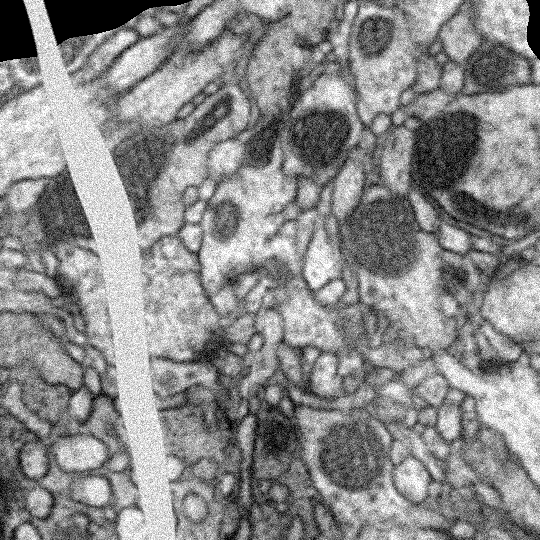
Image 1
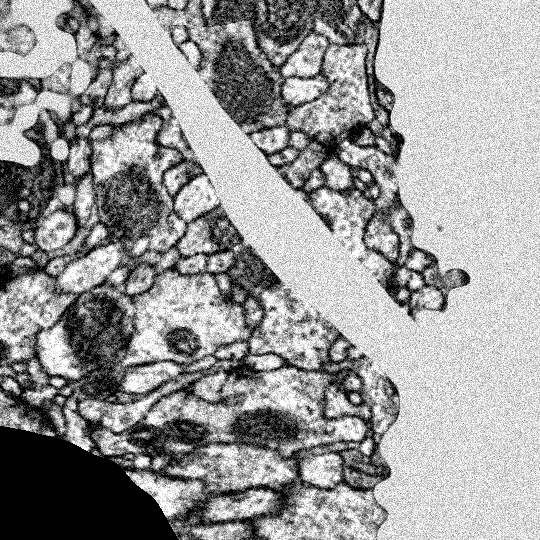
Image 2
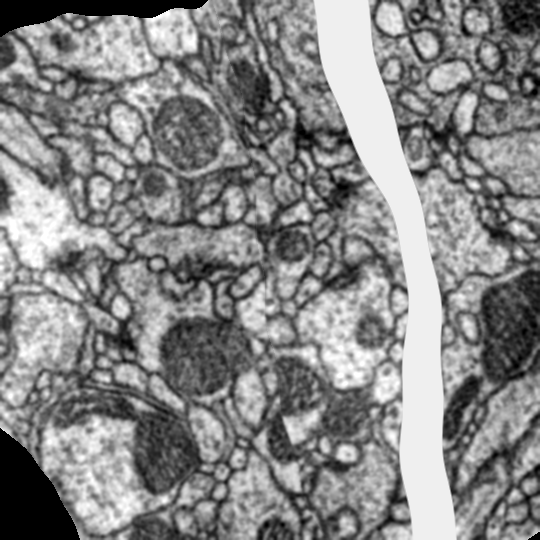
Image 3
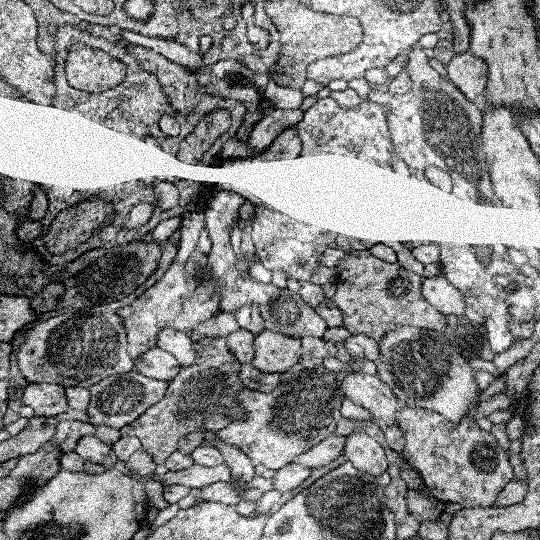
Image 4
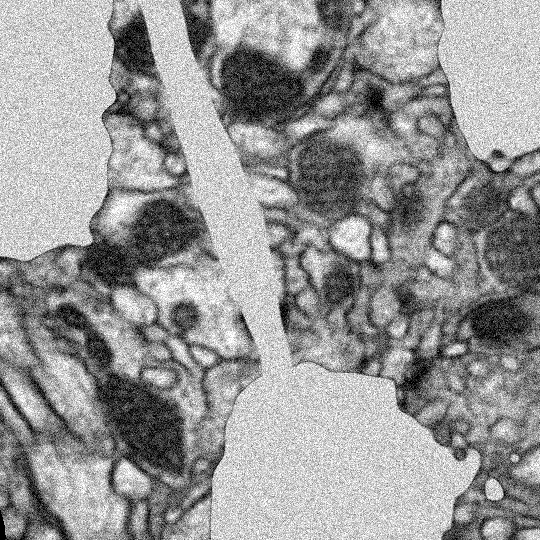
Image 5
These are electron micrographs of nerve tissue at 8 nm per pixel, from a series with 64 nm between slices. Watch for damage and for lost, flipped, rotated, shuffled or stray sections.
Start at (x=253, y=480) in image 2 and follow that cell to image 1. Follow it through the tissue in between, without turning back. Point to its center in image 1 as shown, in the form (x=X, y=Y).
(x=155, y=99)

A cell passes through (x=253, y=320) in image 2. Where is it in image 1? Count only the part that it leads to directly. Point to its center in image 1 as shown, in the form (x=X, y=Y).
(x=226, y=302)

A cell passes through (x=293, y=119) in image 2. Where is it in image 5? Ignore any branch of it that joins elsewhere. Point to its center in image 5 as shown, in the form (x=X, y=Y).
(x=457, y=291)

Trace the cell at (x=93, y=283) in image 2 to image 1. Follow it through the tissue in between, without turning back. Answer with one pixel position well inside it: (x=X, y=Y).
(x=347, y=185)

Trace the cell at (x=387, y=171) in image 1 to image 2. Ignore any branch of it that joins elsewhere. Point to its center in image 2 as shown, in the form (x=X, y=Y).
(x=57, y=230)

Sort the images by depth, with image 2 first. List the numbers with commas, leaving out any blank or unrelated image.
2, 4, 5, 3, 1

